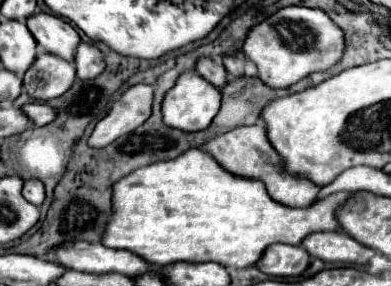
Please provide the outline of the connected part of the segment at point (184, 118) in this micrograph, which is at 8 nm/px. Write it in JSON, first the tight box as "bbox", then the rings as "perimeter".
{"bbox":[161,70,221,132],"perimeter":[[[191,70],[191,72],[183,72],[177,78],[175,86],[167,90],[161,110],[167,126],[177,126],[183,132],[197,132],[197,130],[205,130],[205,126],[211,124],[219,106],[221,106],[221,92],[213,84],[205,82],[205,78],[201,78],[197,72]]]}

